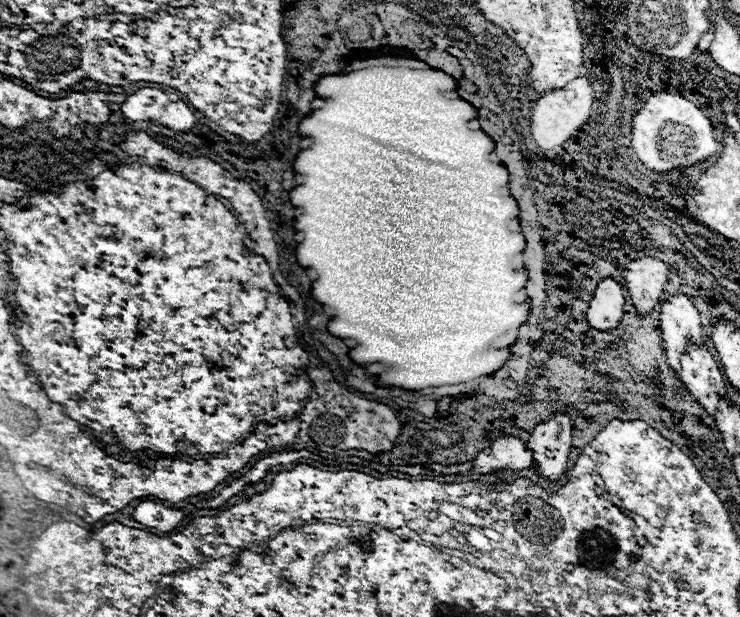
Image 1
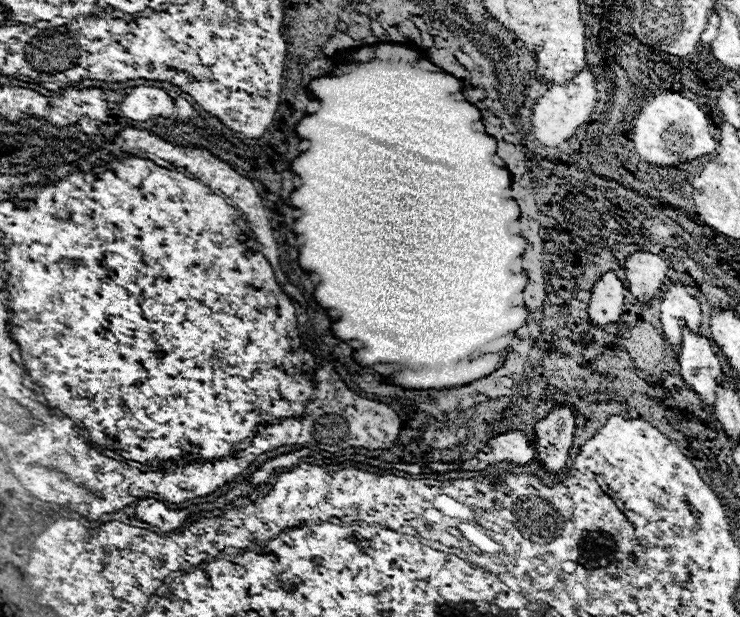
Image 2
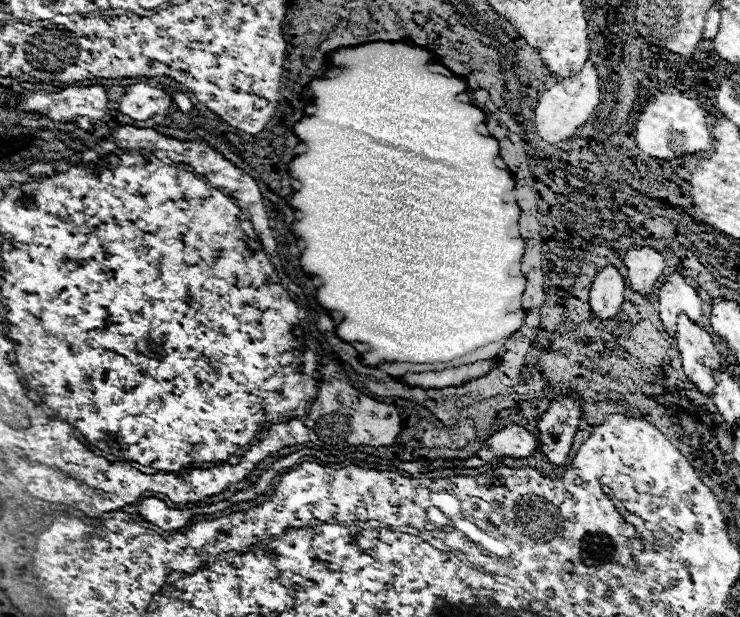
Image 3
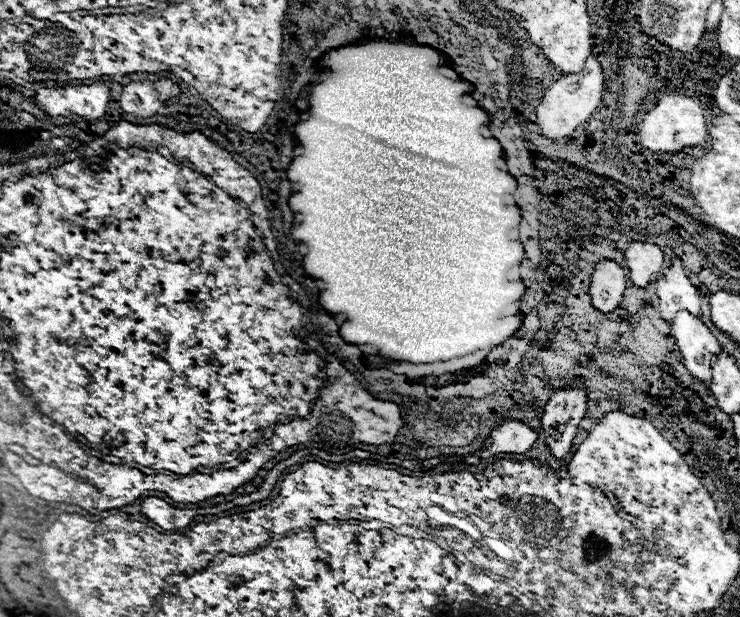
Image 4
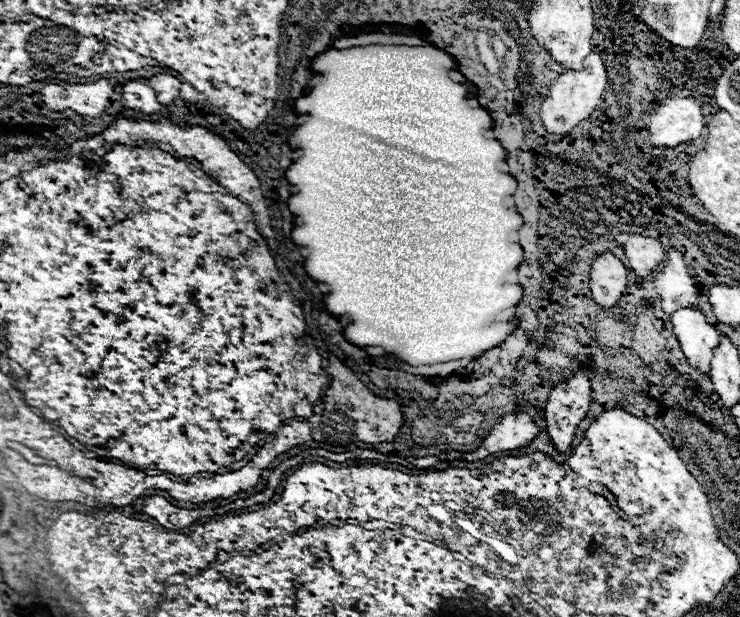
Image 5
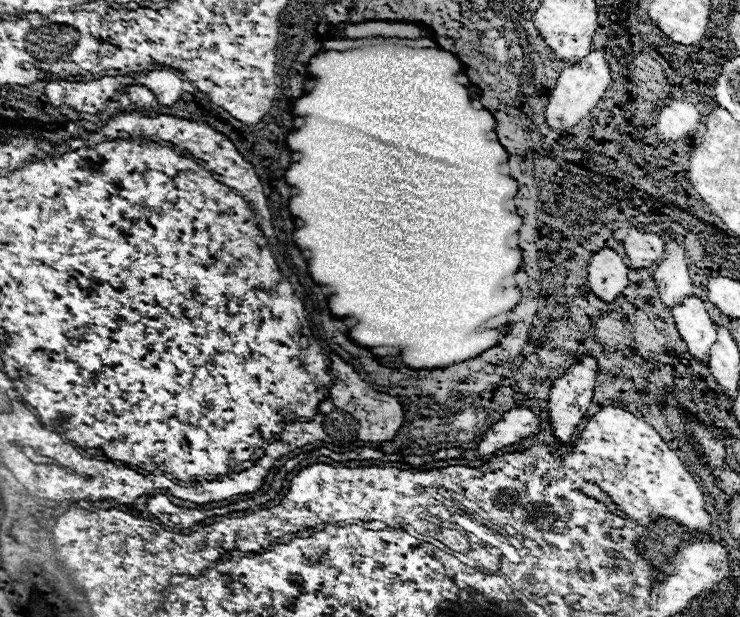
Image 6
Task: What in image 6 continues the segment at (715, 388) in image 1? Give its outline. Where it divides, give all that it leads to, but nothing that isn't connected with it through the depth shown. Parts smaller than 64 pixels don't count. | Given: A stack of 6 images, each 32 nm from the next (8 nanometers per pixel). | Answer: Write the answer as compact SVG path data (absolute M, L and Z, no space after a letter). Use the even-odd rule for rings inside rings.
M698 296L686 298L672 310L672 314L690 354L708 362L708 350L716 342L716 324L710 320L704 302Z

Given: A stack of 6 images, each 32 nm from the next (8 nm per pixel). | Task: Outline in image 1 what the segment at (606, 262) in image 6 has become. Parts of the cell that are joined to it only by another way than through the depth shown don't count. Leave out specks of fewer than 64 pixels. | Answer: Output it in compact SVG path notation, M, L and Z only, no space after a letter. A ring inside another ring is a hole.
M612 276L604 278L602 282L598 282L598 288L590 300L590 308L588 308L590 326L598 330L616 328L624 314L622 310L624 304L626 298L622 284L618 284Z

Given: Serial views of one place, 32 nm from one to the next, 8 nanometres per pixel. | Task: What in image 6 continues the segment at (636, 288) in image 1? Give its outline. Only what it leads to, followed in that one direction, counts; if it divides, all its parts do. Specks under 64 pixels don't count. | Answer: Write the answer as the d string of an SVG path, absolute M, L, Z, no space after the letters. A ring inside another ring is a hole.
M630 228L624 238L624 248L632 260L632 268L646 268L652 262L658 262L664 254L664 242L660 234L644 232L640 228Z

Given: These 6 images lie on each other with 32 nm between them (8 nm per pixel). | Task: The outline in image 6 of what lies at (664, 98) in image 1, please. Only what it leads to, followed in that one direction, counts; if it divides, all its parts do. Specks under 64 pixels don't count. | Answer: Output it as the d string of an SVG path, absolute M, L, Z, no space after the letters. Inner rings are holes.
M670 102L658 116L658 134L666 140L678 140L680 136L692 136L700 122L700 114L690 102Z

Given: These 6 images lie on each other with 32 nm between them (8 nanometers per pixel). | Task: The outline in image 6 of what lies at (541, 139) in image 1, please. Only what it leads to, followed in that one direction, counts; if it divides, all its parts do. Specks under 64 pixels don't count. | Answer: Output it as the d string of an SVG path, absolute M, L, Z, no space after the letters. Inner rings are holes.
M592 50L590 54L586 54L578 64L568 64L552 94L550 94L550 100L546 104L546 118L548 118L548 124L556 130L556 132L562 132L562 130L568 130L572 128L580 118L584 118L596 104L598 100L602 98L602 94L606 92L608 84L612 80L612 72L610 72L610 64L606 62L604 56L600 56L600 50Z

